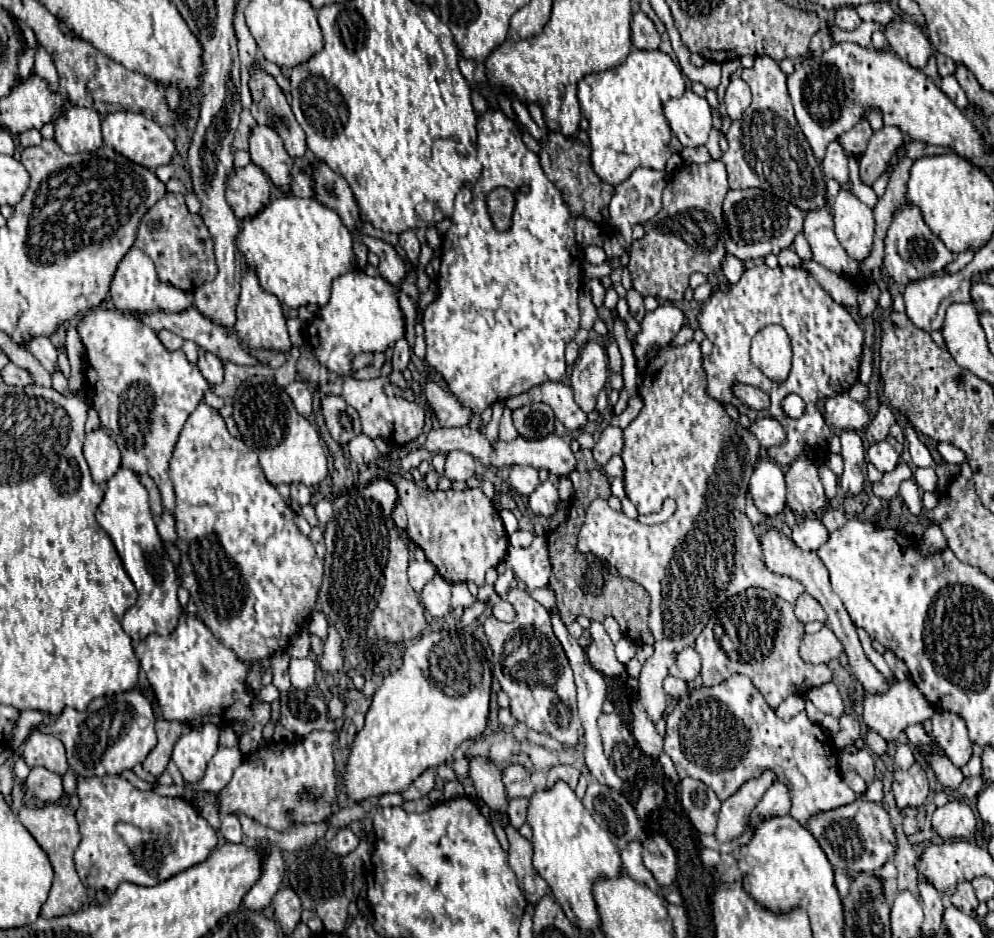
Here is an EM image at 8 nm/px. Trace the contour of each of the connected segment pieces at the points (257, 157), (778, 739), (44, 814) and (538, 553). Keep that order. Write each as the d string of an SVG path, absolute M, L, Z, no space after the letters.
M255 124L249 136L249 154L253 164L263 168L263 172L279 186L283 192L289 192L289 170L291 170L291 156L283 148L281 136L269 126Z
M739 674L731 676L729 680L713 688L697 686L687 698L681 698L675 710L667 716L665 752L673 760L679 778L689 776L689 778L701 780L705 786L713 788L719 800L729 798L733 792L737 792L737 788L745 780L759 776L765 768L771 768L773 772L777 772L777 780L783 782L791 790L793 806L789 814L805 828L815 814L829 812L857 800L857 794L841 780L839 764L837 764L839 760L833 752L833 746L827 734L823 734L821 726L813 724L805 712L799 712L789 722L781 720L769 708L761 692L753 686L753 682L747 676L739 676Z
M49 804L49 806L43 806L43 808L21 808L19 810L19 820L33 834L33 838L39 842L39 846L47 852L47 856L53 864L53 870L55 870L53 888L49 892L47 902L41 908L41 914L45 918L55 918L55 916L77 912L85 904L89 904L87 888L79 880L79 876L75 872L75 862L73 862L73 854L75 854L75 850L79 846L79 840L81 840L79 826L77 826L77 820L75 820L75 810L69 808L69 806L61 806L61 804Z
M535 536L529 548L509 548L505 564L527 586L527 590L545 588L551 578L551 562L545 536Z

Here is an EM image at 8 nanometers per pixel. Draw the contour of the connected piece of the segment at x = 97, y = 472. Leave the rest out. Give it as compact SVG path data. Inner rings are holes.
M95 430L87 434L83 454L91 468L91 476L99 486L103 486L121 466L119 448L105 430Z

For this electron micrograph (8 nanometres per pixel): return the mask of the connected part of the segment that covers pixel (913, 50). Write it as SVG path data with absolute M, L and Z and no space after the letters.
M891 20L885 26L885 38L891 52L915 68L923 68L933 54L927 34L909 20Z

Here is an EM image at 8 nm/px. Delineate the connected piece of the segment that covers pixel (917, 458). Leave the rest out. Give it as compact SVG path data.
M901 418L905 422L905 434L907 434L907 442L909 442L909 452L911 452L911 460L915 466L935 466L929 450L919 442L917 432L907 424L905 418Z

